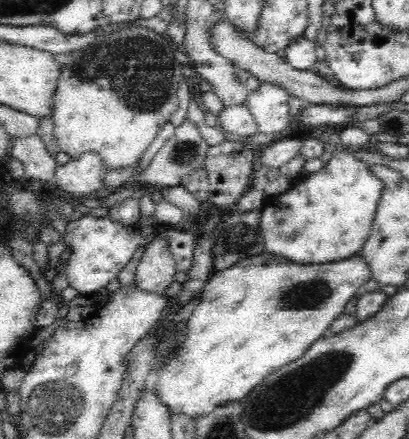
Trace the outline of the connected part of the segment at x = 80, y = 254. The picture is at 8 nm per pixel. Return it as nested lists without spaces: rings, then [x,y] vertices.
[[[82,216],[80,220],[70,220],[64,234],[64,244],[72,248],[64,269],[69,286],[78,292],[78,296],[96,295],[112,278],[117,278],[140,246],[146,248],[152,240],[154,234],[144,238],[136,226],[124,226],[124,223],[112,221],[110,217]]]

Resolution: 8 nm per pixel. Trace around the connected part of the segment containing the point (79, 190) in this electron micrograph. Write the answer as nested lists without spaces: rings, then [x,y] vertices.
[[[84,152],[76,160],[70,159],[66,164],[58,166],[55,170],[54,180],[61,191],[69,194],[71,197],[90,196],[94,193],[100,195],[102,179],[104,178],[106,168],[103,168],[101,158],[95,152]]]

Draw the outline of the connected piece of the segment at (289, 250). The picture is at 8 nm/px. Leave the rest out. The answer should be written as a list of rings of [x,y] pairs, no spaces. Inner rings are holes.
[[[329,137],[327,140],[327,144],[336,146],[332,152],[332,158],[329,158],[329,161],[319,171],[297,178],[292,182],[290,190],[284,194],[267,197],[262,206],[259,227],[265,252],[275,254],[276,257],[284,257],[300,265],[324,265],[359,254],[368,240],[383,184],[369,172],[366,163],[359,161],[343,147],[344,144],[339,141],[338,137]]]

